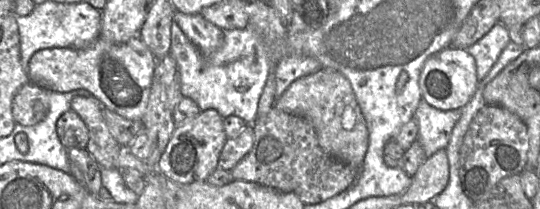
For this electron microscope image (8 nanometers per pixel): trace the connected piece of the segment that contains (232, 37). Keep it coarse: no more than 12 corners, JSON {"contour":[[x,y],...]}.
{"contour":[[173,21],[183,96],[256,121],[272,65],[254,29],[204,56]]}

